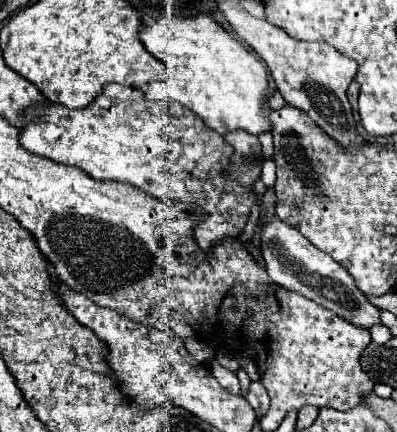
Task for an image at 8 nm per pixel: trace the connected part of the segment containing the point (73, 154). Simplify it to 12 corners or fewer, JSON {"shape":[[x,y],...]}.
{"shape":[[107,83],[25,109],[27,151],[201,207],[203,249],[243,233],[233,147],[179,103]]}

